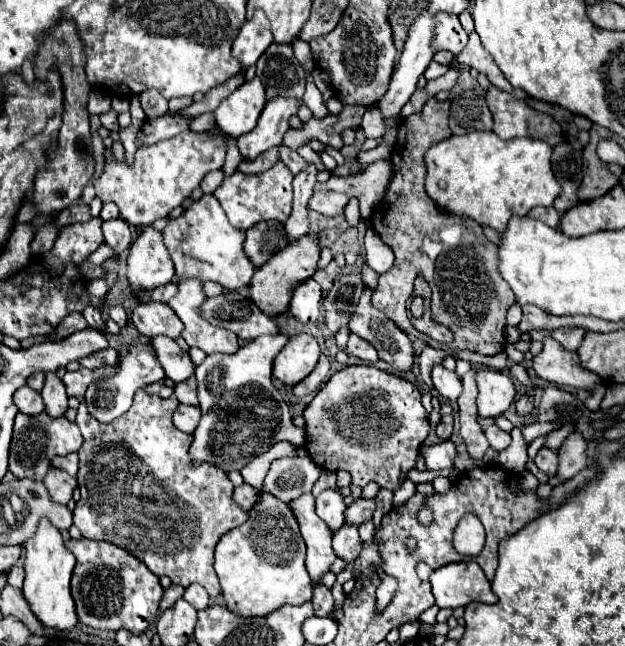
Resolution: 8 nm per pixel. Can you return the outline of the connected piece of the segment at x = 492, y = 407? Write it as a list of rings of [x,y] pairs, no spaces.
[[[479,370],[477,372],[477,406],[481,418],[501,416],[515,400],[515,386],[505,372],[499,370]]]

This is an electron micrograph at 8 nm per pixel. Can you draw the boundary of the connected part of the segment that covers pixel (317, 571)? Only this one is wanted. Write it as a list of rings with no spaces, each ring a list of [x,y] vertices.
[[[301,494],[301,498],[289,504],[289,508],[299,522],[301,536],[307,544],[307,570],[313,582],[319,582],[337,558],[331,548],[333,534],[327,524],[315,514],[315,498],[311,494]]]

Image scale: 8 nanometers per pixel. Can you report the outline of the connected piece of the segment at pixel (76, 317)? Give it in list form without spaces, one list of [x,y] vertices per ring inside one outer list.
[[[69,314],[57,330],[61,330],[61,338],[67,338],[69,334],[73,334],[77,330],[83,330],[83,328],[87,328],[85,318],[81,314]]]

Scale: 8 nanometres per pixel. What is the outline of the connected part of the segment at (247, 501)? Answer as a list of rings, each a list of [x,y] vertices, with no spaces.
[[[243,484],[243,486],[235,488],[233,498],[235,498],[235,502],[237,502],[243,510],[251,510],[253,504],[259,500],[259,490],[255,490],[255,488],[249,486],[249,484]]]

